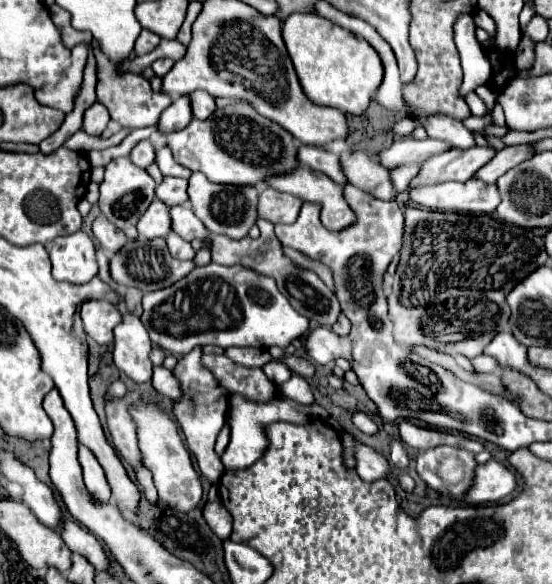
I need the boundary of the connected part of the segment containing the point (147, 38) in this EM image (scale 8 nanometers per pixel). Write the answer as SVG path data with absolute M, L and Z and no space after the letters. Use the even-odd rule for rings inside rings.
M144 29L144 31L140 33L140 37L138 37L138 41L136 41L136 47L134 47L134 55L142 55L142 53L148 53L148 51L152 51L152 49L154 49L158 43L160 43L160 37Z

